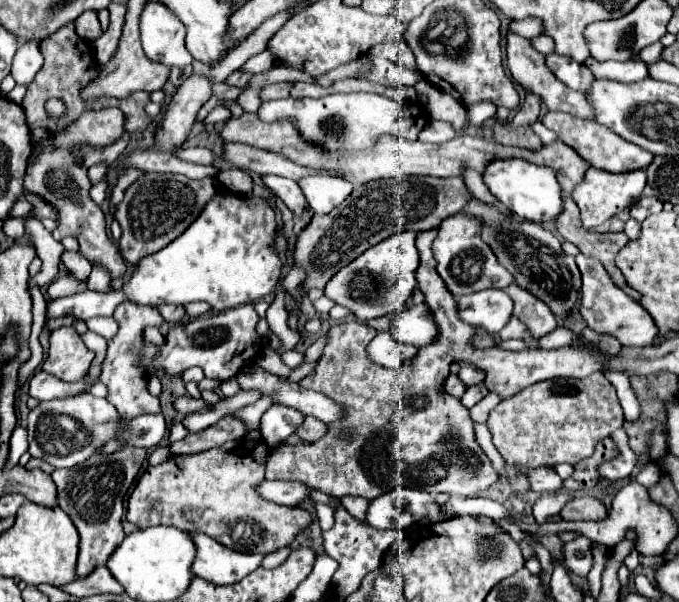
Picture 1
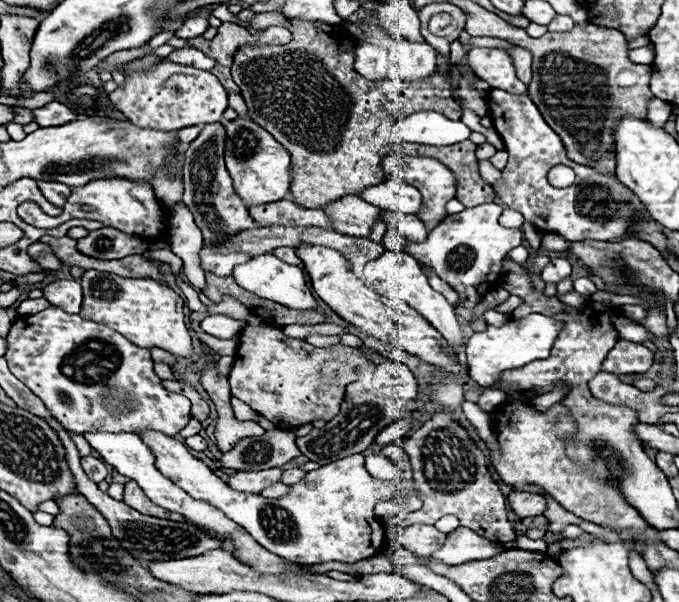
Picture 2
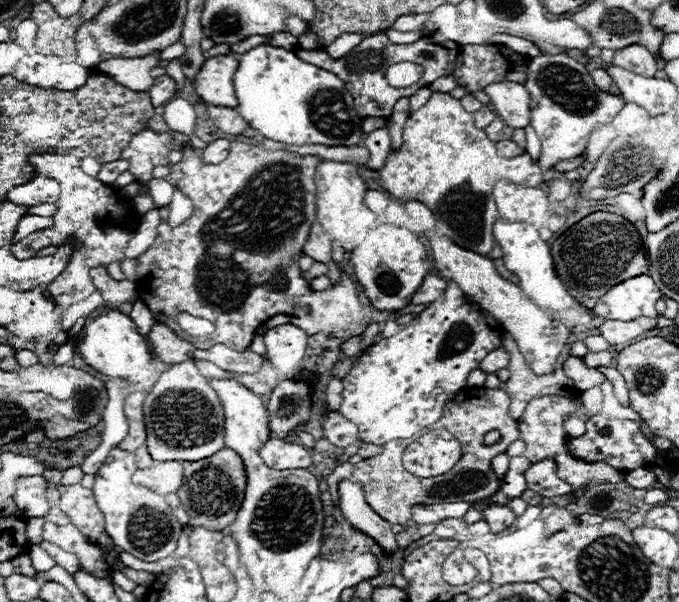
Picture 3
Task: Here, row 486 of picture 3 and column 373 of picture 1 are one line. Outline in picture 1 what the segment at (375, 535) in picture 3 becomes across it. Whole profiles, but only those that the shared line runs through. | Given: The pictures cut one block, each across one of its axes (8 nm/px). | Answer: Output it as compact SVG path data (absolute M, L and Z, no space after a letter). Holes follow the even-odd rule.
M390 332L376 334L376 338L368 344L368 358L386 368L400 368L408 358L416 356L416 352L416 346L408 346L394 340Z

